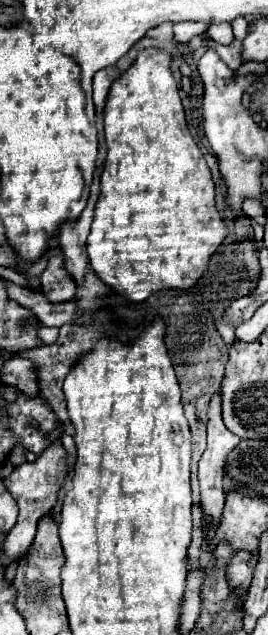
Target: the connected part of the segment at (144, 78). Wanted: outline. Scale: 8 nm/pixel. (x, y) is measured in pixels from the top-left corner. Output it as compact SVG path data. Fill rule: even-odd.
M144 48L138 52L136 62L110 86L104 106L104 138L108 156L100 176L100 198L92 232L86 242L92 270L104 284L124 294L130 302L142 302L152 292L164 288L192 288L206 272L210 256L224 242L228 230L214 204L210 168L186 126L170 52Z

